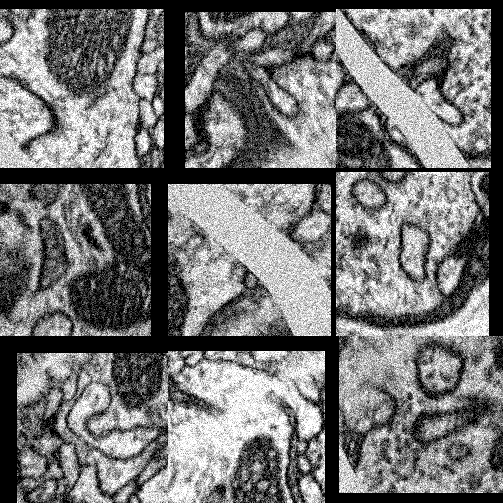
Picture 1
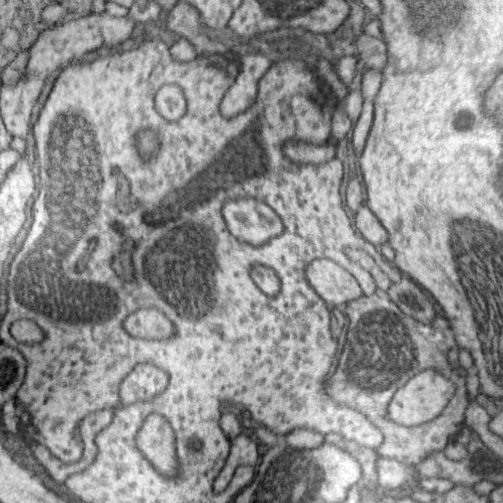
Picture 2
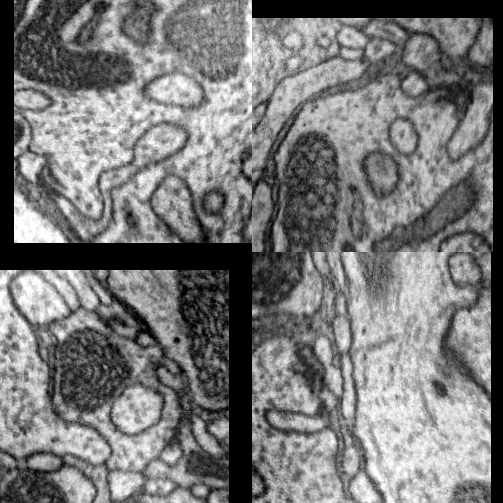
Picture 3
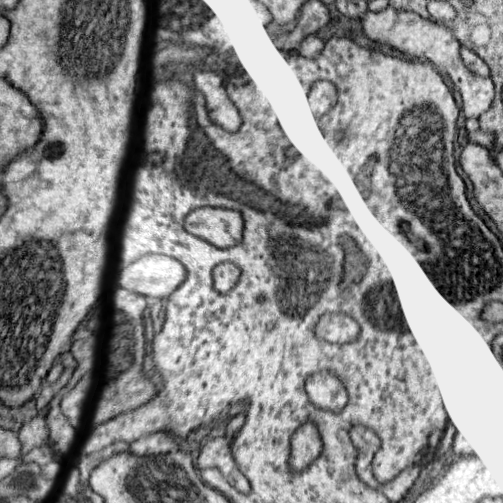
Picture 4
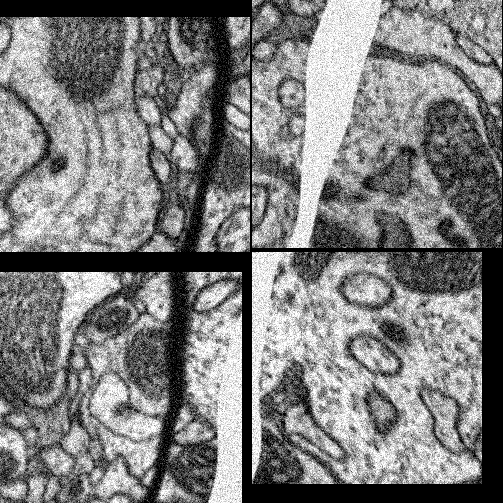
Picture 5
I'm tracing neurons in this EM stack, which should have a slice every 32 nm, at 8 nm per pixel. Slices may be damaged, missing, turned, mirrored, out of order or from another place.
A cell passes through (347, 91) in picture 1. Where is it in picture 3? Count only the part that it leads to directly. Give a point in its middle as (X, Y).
(48, 463)

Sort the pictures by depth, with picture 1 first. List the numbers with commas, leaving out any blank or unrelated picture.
1, 5, 4, 2, 3

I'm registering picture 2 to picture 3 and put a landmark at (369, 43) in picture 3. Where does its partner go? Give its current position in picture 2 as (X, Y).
(135, 3)

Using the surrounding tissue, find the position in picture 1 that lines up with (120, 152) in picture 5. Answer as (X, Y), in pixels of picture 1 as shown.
(111, 125)

